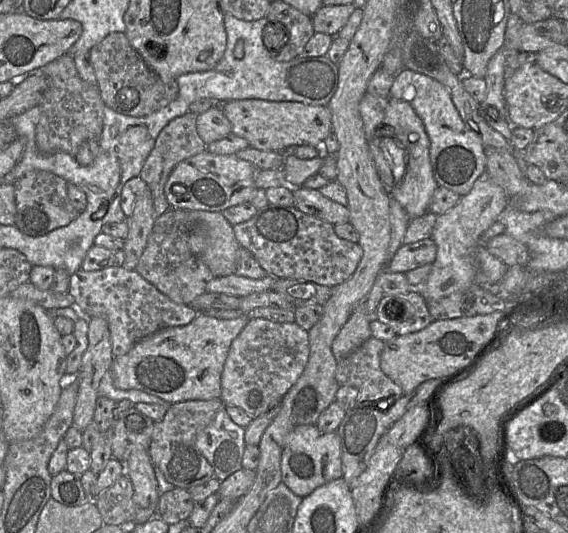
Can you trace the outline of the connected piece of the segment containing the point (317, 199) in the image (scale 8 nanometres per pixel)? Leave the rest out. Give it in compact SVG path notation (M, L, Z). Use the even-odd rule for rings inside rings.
M303 187L292 189L294 207L332 225L349 222L349 209L325 196L319 190Z

